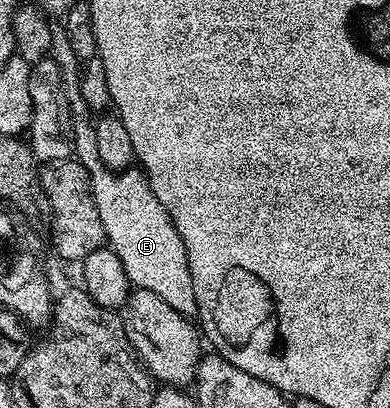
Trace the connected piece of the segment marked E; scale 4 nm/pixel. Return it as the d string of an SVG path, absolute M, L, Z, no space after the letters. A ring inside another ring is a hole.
M63 21L52 22L50 44L50 57L54 64L58 64L58 72L62 72L66 100L72 106L74 157L85 166L88 177L92 180L92 195L96 201L98 216L102 216L105 239L118 260L122 260L122 268L126 268L126 276L135 289L149 290L162 296L162 300L166 300L166 304L170 304L170 308L174 308L179 314L195 315L194 280L190 276L182 236L178 236L172 217L168 215L166 208L162 208L162 204L158 204L158 196L154 196L143 173L136 171L135 174L135 169L132 168L123 172L107 170L98 156L94 118L88 103L82 100L80 91L82 62L76 57L74 48L70 48Z

